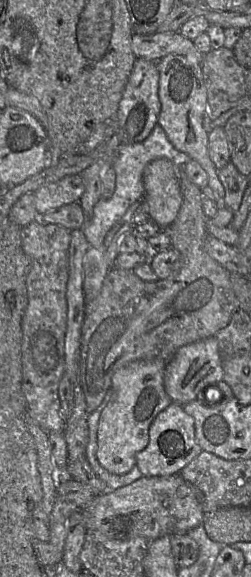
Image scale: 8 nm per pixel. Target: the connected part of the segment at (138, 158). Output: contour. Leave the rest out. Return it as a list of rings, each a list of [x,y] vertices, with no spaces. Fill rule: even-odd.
[[[156,125],[150,135],[142,142],[133,144],[120,144],[116,149],[116,156],[112,167],[116,176],[116,187],[114,194],[109,199],[101,198],[93,207],[92,216],[82,229],[83,234],[90,246],[99,247],[102,245],[107,232],[122,218],[127,209],[137,200],[144,196],[143,172],[145,167],[153,160],[166,158],[176,167],[183,167],[190,157],[178,151],[168,140],[164,129]]]

